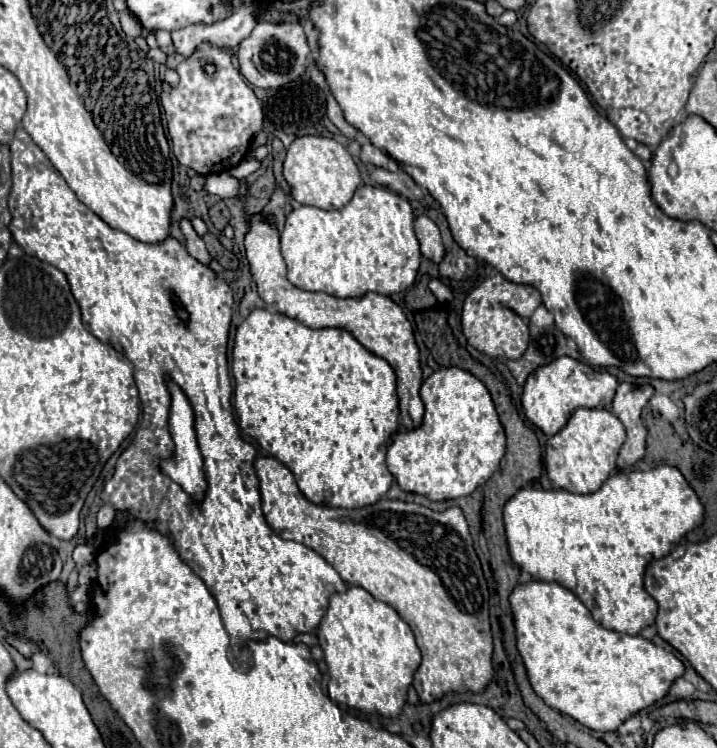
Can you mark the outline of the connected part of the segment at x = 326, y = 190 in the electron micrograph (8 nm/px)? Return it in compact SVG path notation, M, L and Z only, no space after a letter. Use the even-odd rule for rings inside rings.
M302 136L296 138L284 160L284 178L290 184L290 194L300 204L310 204L322 210L342 208L360 186L360 172L348 150L334 138Z

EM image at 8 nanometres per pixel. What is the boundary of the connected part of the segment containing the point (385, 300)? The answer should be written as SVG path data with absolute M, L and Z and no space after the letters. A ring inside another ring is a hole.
M254 214L248 218L248 232L244 238L246 258L250 264L252 278L258 286L260 298L266 302L268 308L302 322L308 328L344 328L348 330L366 350L384 358L396 372L398 378L398 400L400 400L400 416L404 428L416 428L422 422L424 404L420 400L420 384L422 384L422 370L420 370L420 354L414 342L412 326L402 312L402 308L392 302L388 296L368 292L360 298L336 298L324 292L306 292L292 286L286 278L286 264L280 254L280 234L274 224L272 214Z

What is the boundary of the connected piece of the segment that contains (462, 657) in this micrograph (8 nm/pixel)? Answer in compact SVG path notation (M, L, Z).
M258 458L256 460L256 474L260 478L260 494L262 494L262 512L264 518L268 522L268 526L284 540L294 540L300 542L308 548L312 548L314 552L318 552L338 574L346 584L354 584L354 586L362 586L364 590L368 590L376 600L382 600L390 606L396 608L396 612L410 624L414 636L416 636L416 644L422 652L422 662L414 674L414 688L420 696L422 702L432 702L436 698L440 698L446 692L482 692L486 688L486 684L490 682L494 668L492 668L492 634L490 634L490 620L488 620L488 586L478 562L478 556L472 548L472 536L468 532L468 522L462 514L462 510L458 506L452 506L444 512L434 512L426 506L418 506L414 502L402 502L402 500L378 500L376 504L368 504L364 508L330 508L330 506L318 506L312 504L310 500L306 500L306 496L298 490L296 478L294 474L276 458Z

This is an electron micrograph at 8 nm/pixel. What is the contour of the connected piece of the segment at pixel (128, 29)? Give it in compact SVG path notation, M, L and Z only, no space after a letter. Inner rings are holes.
M124 10L124 12L120 12L120 24L122 24L122 30L128 34L128 36L132 36L134 40L136 40L136 44L144 50L144 52L148 52L148 46L146 46L146 40L144 38L140 38L140 30L142 30L142 24L128 12L128 10Z

